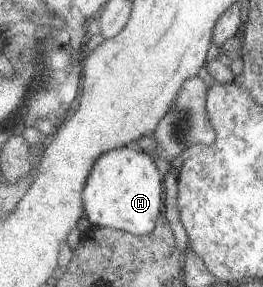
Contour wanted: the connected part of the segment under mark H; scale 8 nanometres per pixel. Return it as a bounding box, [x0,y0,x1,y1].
[84,144,165,236]

